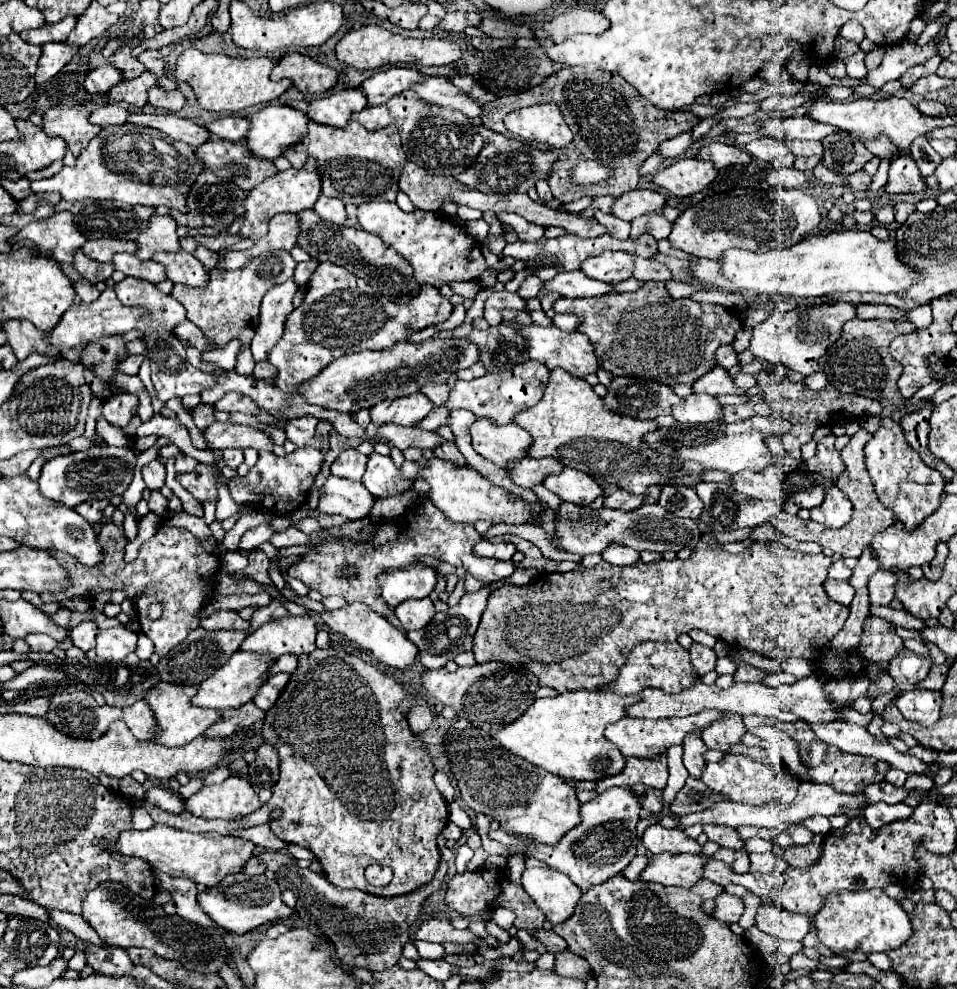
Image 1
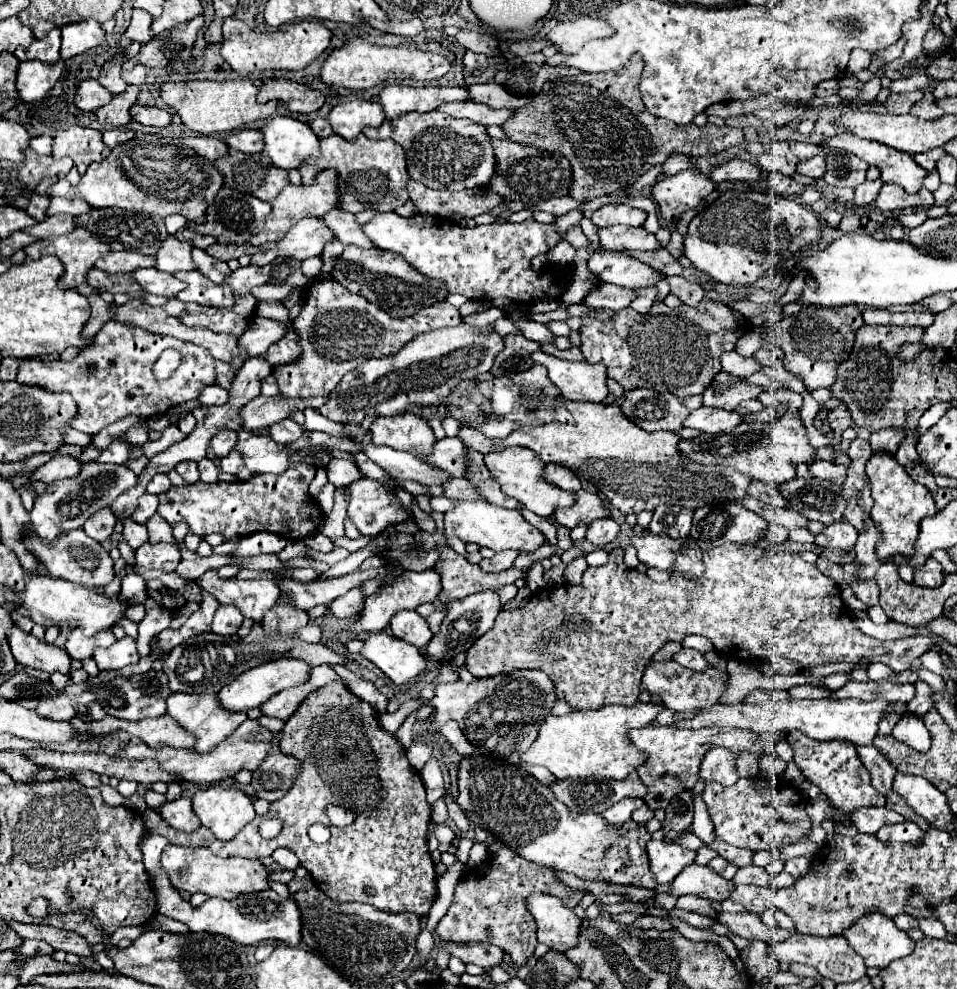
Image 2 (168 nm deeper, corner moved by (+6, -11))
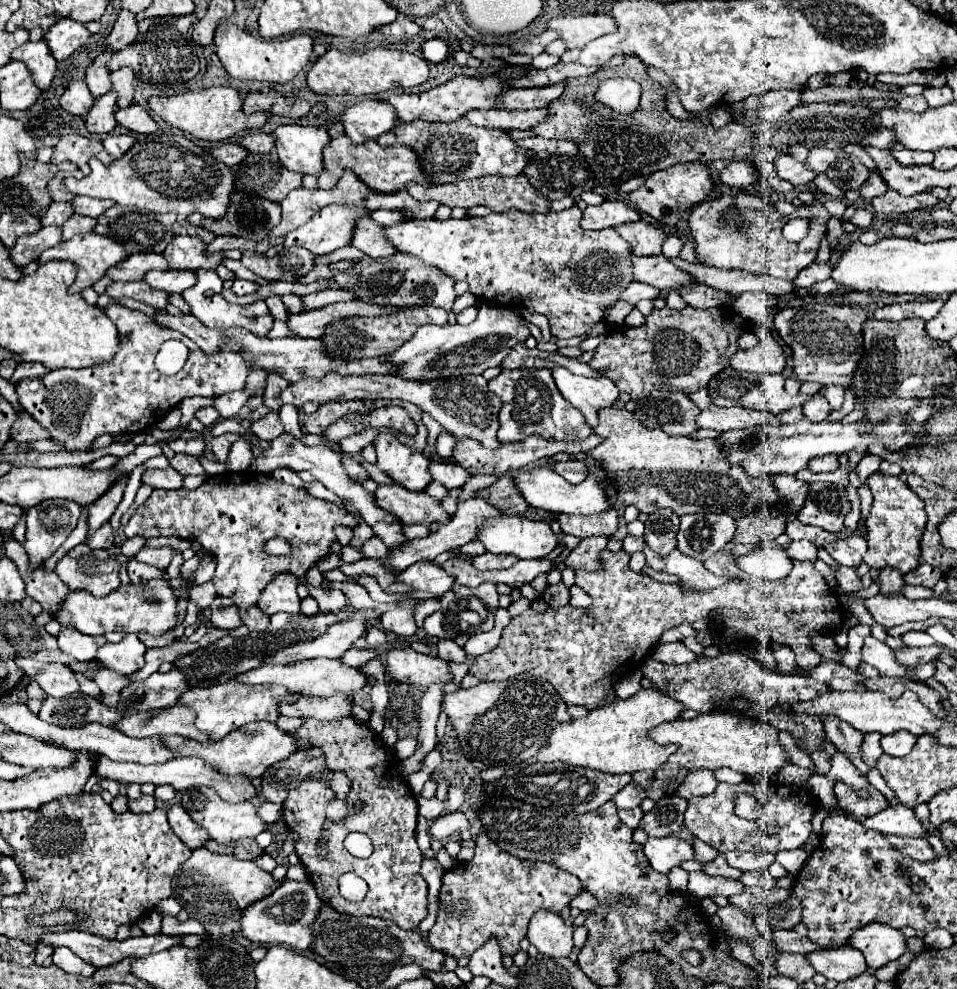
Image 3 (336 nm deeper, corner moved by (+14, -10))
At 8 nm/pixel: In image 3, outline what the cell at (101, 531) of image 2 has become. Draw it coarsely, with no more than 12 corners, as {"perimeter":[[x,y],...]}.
{"perimeter":[[110,524],[90,536],[90,548],[110,548],[114,530]]}

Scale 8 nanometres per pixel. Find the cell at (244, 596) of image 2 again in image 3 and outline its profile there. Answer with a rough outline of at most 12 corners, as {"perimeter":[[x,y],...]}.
{"perimeter":[[256,606],[240,612],[240,618],[254,632],[264,632],[270,616]]}

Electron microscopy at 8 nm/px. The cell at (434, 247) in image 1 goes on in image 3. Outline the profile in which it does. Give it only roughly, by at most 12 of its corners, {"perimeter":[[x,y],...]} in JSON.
{"perimeter":[[578,206],[386,228],[482,300],[586,336],[634,282]]}

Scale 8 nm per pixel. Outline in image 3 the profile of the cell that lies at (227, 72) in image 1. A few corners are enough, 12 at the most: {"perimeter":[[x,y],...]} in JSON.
{"perimeter":[[236,88],[148,100],[164,122],[208,142],[262,128]]}

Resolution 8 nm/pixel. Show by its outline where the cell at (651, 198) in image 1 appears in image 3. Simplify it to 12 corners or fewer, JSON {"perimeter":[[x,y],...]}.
{"perimeter":[[604,200],[584,210],[582,230],[640,220],[632,206]]}

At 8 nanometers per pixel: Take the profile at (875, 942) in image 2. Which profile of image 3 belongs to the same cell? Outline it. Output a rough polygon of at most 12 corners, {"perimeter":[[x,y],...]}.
{"perimeter":[[866,924],[854,932],[860,950],[874,970],[906,952],[900,930]]}

